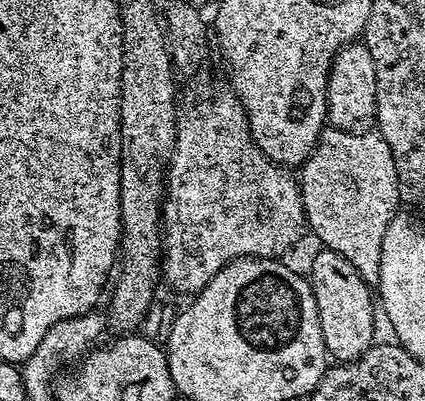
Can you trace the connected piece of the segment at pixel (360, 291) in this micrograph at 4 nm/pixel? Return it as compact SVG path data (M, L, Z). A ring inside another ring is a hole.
M319 249L319 252L316 253L315 260L311 263L309 278L313 289L313 301L317 301L321 337L325 341L328 356L339 363L352 363L357 357L364 355L377 339L375 336L377 303L373 298L372 284L366 283L361 277L361 273L357 273L357 269L353 269L353 265L349 265L349 261L345 261L345 257L341 257L341 253L333 253L326 249Z

